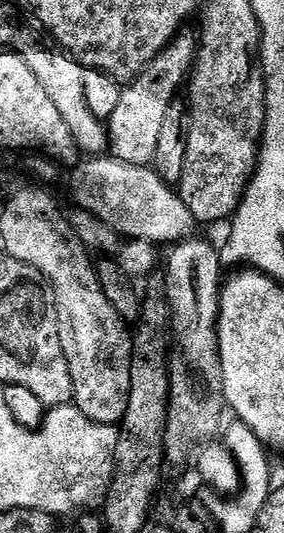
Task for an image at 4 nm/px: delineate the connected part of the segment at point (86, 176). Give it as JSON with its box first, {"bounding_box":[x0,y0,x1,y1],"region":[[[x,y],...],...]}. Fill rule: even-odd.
{"bounding_box":[70,156,198,246],"region":[[[96,156],[81,161],[71,174],[70,190],[74,204],[102,220],[111,231],[120,232],[124,238],[170,246],[193,237],[197,231],[198,223],[189,206],[149,165],[130,164],[111,156]]]}

